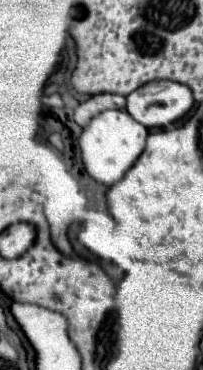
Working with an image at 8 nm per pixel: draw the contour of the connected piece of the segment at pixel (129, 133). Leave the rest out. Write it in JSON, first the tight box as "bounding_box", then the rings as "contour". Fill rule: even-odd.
{"bounding_box":[79,110,147,186],"contour":[[[105,110],[97,114],[81,132],[79,136],[79,148],[81,148],[81,160],[91,178],[97,182],[111,186],[119,182],[125,172],[133,166],[133,162],[139,158],[139,154],[145,148],[147,128],[139,122],[135,122],[129,112],[125,110]]]}

